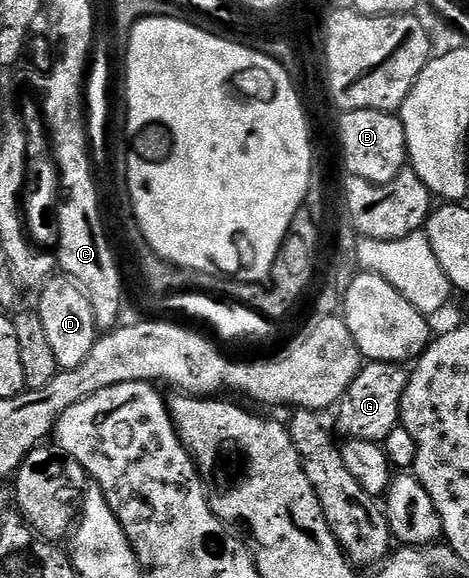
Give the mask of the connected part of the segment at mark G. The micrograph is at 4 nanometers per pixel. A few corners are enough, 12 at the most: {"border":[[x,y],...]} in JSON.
{"border":[[365,362],[335,430],[383,444],[401,426],[409,368]]}

